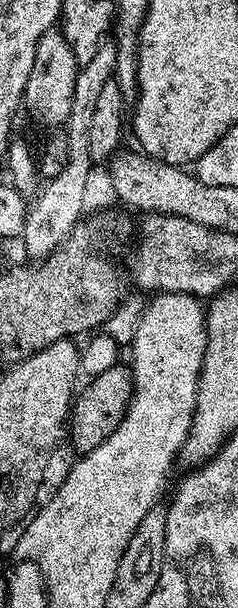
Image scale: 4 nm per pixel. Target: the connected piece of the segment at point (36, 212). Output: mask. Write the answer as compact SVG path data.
M112 38L106 39L99 45L95 57L87 61L77 72L75 81L75 97L71 97L71 113L69 119L63 125L63 134L67 137L67 157L59 177L48 180L44 184L45 192L37 199L37 204L28 208L26 227L20 240L25 243L25 251L33 261L46 259L63 241L76 229L81 222L85 211L85 198L89 195L89 170L95 167L91 157L91 120L99 92L103 85L113 78L115 69L115 53L117 44Z

